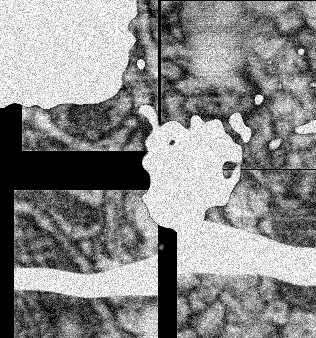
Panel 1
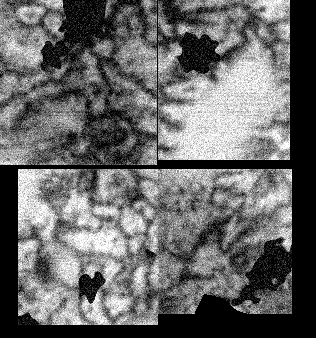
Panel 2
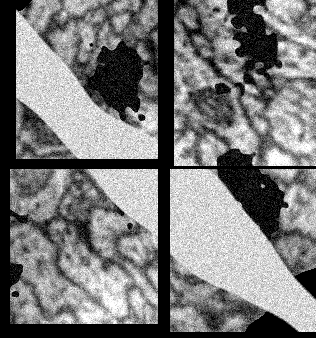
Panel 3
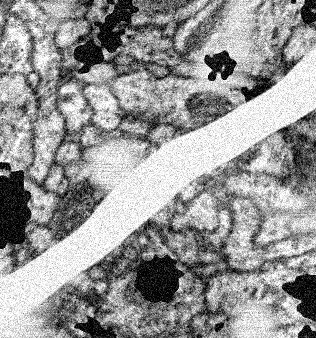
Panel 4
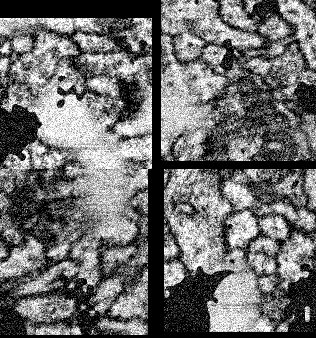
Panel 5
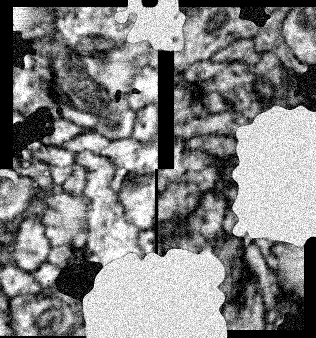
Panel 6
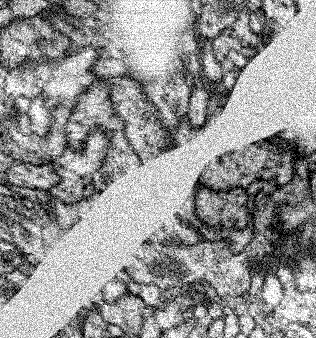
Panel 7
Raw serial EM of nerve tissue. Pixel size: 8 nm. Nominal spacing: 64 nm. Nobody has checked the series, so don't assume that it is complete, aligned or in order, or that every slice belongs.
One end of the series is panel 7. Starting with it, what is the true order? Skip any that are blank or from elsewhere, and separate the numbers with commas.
7, 6, 5, 2, 3, 4, 1

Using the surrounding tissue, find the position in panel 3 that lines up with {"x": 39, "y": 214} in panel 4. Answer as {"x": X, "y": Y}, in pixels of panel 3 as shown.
{"x": 60, "y": 45}

